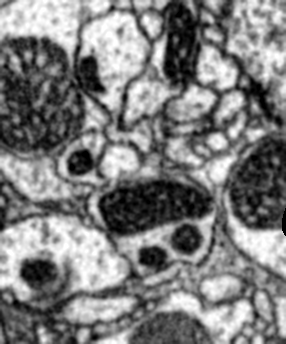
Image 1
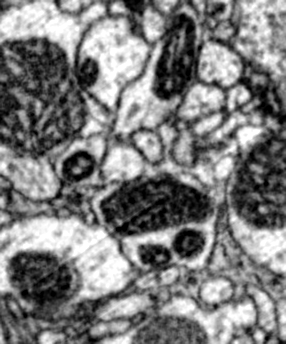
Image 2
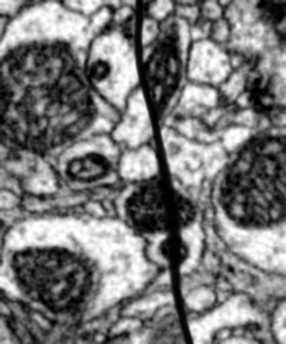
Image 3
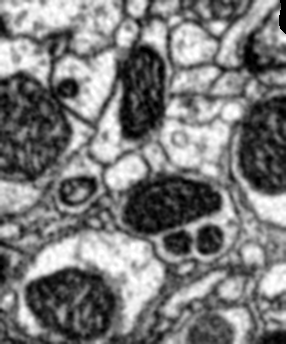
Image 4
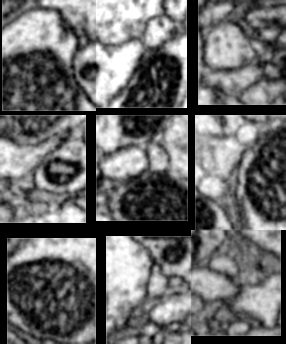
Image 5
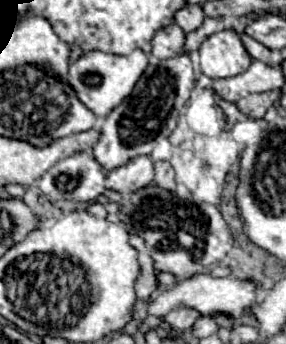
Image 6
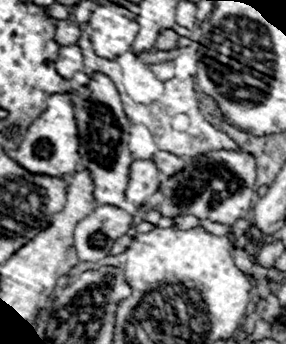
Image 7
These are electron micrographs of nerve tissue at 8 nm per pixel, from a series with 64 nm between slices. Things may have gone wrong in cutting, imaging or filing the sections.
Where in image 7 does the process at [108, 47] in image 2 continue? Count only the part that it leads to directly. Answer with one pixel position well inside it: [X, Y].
[51, 147]

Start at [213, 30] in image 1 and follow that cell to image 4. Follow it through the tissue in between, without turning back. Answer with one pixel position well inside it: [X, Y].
[204, 6]

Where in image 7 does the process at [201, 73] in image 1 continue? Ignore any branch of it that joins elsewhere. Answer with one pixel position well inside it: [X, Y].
[115, 26]

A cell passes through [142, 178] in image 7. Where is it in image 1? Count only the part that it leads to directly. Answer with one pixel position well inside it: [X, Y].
[121, 162]

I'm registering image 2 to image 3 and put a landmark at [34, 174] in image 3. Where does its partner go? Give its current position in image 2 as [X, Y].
[30, 175]

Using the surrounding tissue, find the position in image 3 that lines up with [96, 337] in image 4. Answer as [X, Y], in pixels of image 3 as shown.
[72, 319]

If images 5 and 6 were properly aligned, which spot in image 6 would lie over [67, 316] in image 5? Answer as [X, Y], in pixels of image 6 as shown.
[61, 307]

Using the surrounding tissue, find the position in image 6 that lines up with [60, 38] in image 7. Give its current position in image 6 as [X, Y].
[185, 20]

